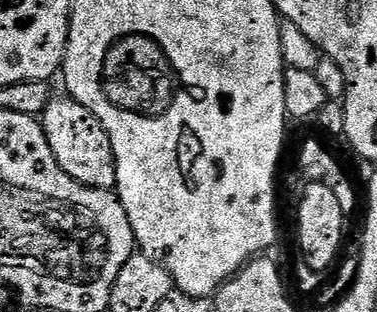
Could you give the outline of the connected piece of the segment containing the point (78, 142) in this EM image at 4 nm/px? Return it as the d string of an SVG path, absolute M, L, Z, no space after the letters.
M53 98L43 111L41 123L49 142L49 150L53 150L61 170L65 170L69 178L81 182L86 188L115 188L117 162L113 146L109 142L109 134L105 134L105 126L97 122L93 113L85 110L85 106L81 106L76 100Z

